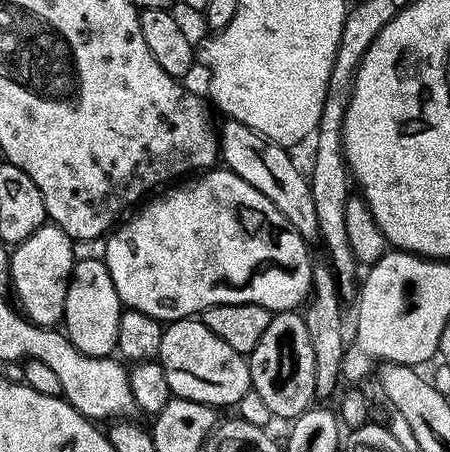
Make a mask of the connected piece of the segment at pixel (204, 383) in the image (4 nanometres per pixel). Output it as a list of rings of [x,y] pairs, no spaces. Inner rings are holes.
[[[197,318],[172,321],[162,331],[159,362],[167,374],[170,393],[179,400],[237,406],[253,383],[248,359],[242,353],[231,350],[223,338],[211,334],[209,327]]]

